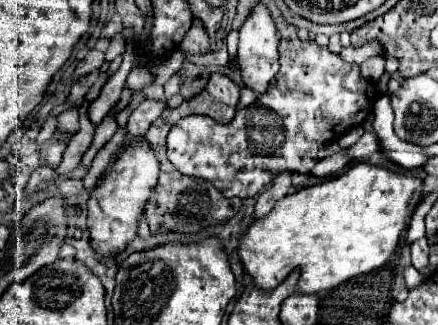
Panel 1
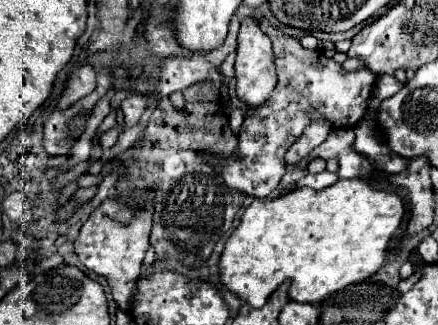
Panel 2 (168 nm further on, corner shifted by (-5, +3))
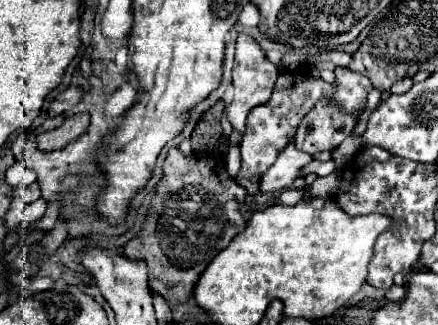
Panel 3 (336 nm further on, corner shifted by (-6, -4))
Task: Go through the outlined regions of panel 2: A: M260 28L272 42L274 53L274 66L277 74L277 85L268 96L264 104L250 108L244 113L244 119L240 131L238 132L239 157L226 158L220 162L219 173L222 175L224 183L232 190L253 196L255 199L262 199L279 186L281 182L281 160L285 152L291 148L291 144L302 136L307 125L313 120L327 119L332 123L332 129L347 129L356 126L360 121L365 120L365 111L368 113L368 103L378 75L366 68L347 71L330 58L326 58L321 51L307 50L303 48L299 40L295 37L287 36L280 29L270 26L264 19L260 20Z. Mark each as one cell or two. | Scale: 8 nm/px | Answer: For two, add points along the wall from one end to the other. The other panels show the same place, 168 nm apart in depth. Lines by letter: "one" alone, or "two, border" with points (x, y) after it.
A: one

